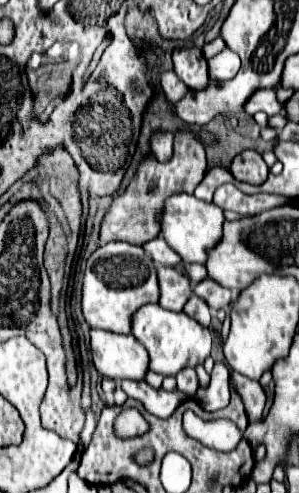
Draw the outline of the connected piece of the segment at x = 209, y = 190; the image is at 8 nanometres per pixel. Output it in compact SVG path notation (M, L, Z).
M212 167L212 169L206 171L206 175L204 175L200 187L196 187L194 195L200 197L200 199L204 199L204 201L210 201L214 189L220 187L220 183L236 183L236 181L232 179L232 175L230 175L226 169L222 169L222 167Z

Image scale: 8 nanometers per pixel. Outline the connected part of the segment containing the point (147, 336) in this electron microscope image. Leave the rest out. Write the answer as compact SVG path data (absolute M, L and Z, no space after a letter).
M144 305L140 311L136 311L132 319L132 333L134 337L146 347L150 355L150 371L156 371L160 375L176 375L184 367L196 367L206 361L212 349L212 331L206 327L200 327L192 317L186 313L174 313L166 311L160 305Z

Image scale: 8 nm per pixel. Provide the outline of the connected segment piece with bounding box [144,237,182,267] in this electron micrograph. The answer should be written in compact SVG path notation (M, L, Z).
M152 239L148 245L144 245L144 249L148 251L148 255L152 255L152 259L156 259L158 265L170 265L170 267L176 267L182 259L180 255L162 239Z

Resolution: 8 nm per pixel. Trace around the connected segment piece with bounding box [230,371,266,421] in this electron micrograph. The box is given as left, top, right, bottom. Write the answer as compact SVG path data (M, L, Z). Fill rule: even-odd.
M236 371L230 373L230 383L234 383L236 393L242 397L248 419L250 421L260 419L262 411L264 411L264 405L266 405L266 393L264 393L262 385L258 381L252 381L252 379L236 373Z

